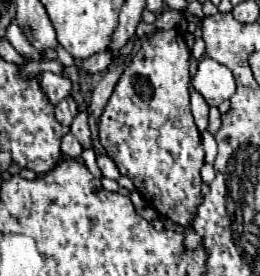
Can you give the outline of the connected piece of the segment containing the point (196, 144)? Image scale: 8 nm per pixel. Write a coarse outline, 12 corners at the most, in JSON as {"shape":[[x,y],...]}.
{"shape":[[157,31],[123,71],[99,141],[161,217],[191,227],[201,135],[189,49]]}

